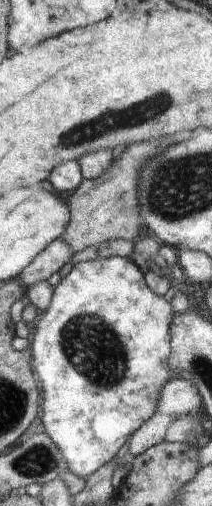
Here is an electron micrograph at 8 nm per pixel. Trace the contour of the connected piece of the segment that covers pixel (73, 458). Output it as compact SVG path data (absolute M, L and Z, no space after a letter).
M113 256L108 258L98 258L90 261L82 261L71 268L71 272L63 278L56 287L53 305L48 312L41 314L37 320L36 334L34 334L32 354L34 354L35 369L38 370L39 377L43 380L43 389L46 392L46 406L43 406L43 423L46 431L62 448L70 469L78 477L87 479L96 474L98 470L104 468L114 458L118 452L126 446L130 436L137 433L149 420L152 420L158 410L161 409L162 394L166 392L166 386L176 378L176 370L172 366L173 357L173 326L176 305L168 302L166 298L157 293L149 285L146 273L136 264L132 256Z

